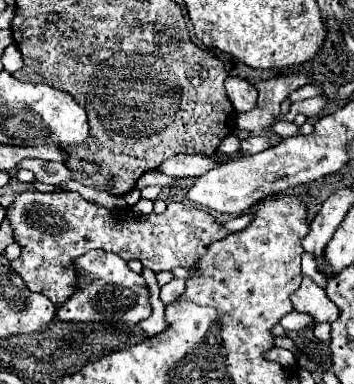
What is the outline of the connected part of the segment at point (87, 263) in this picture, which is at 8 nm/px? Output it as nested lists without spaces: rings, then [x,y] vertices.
[[[91,251],[75,261],[81,271],[81,281],[77,283],[77,291],[67,299],[63,307],[59,307],[57,315],[63,321],[103,321],[103,319],[119,319],[123,323],[139,323],[151,315],[149,305],[149,289],[145,279],[133,273],[123,259],[115,253]]]

